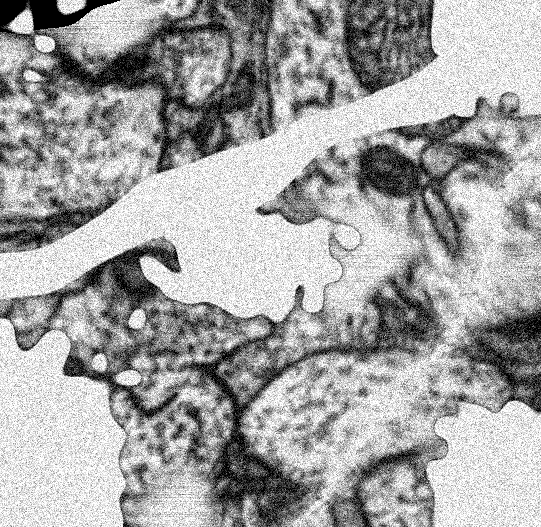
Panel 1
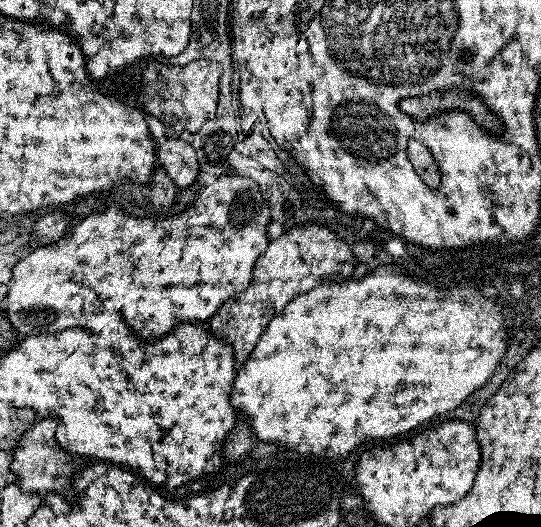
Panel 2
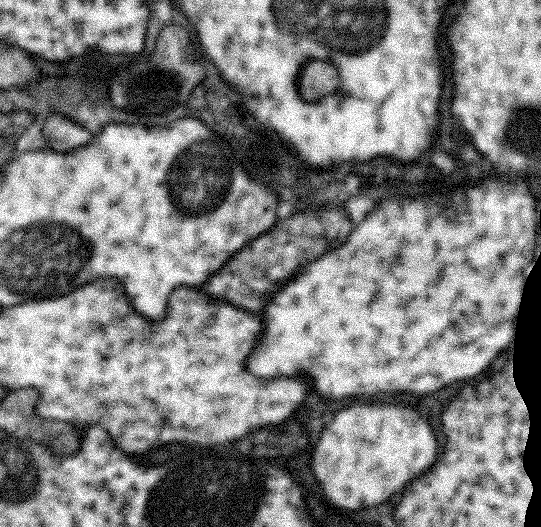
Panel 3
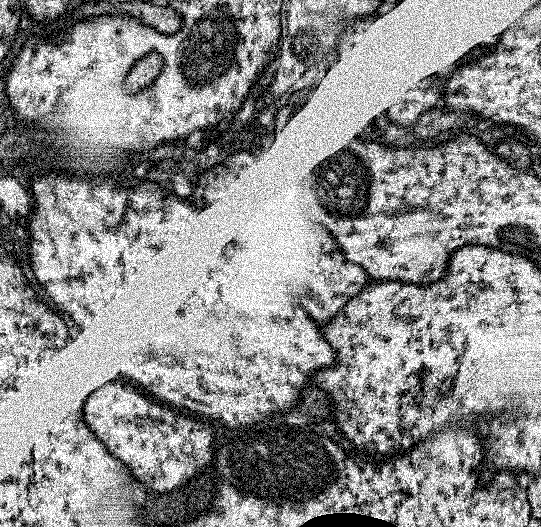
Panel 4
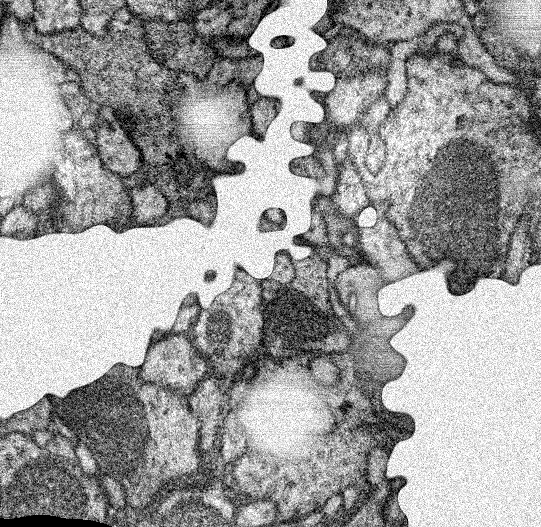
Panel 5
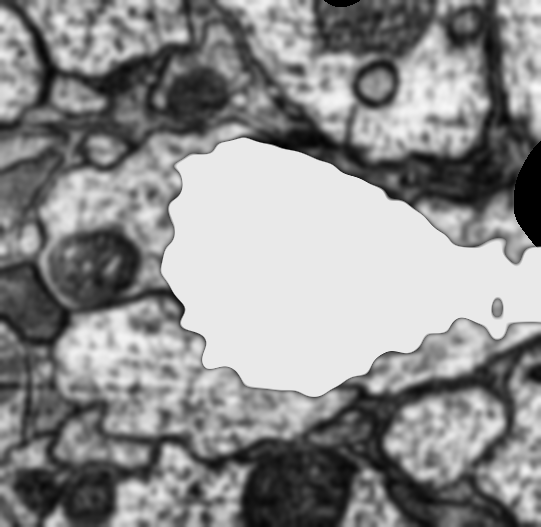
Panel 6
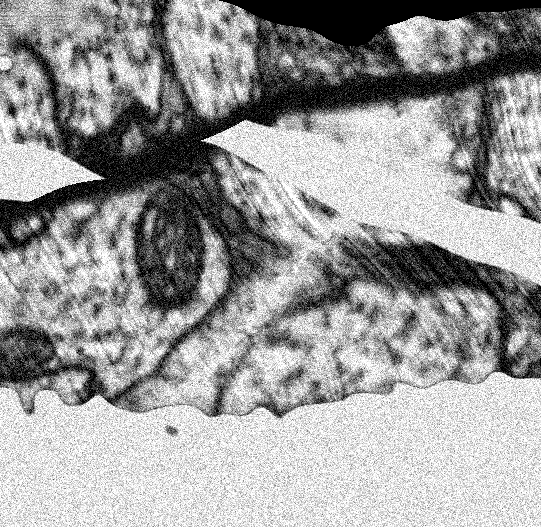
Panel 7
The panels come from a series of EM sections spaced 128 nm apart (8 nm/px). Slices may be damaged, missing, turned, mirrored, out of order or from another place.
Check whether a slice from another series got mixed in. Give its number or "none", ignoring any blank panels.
5

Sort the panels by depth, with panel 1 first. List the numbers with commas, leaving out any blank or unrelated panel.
1, 2, 4, 7, 6, 3

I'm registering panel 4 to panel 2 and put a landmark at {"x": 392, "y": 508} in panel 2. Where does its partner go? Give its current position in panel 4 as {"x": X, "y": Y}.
{"x": 181, "y": 480}

